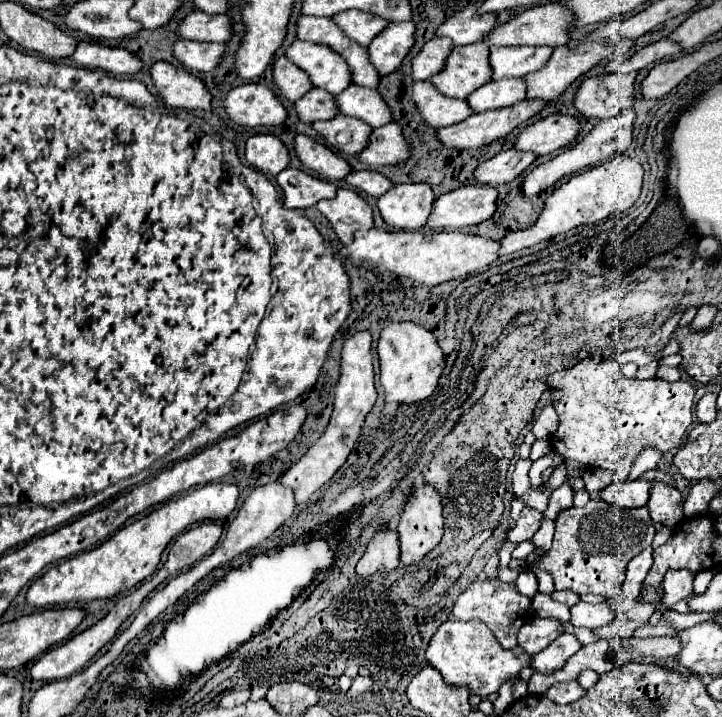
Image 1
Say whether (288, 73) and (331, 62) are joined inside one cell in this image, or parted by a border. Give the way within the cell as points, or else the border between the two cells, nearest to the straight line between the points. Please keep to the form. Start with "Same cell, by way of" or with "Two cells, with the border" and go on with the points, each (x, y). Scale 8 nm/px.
Two cells, with the border (284, 56), (289, 58), (300, 70), (303, 70), (308, 75), (313, 87)

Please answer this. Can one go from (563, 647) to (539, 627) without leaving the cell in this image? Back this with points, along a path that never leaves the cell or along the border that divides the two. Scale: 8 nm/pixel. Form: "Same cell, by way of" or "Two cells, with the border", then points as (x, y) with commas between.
Two cells, with the border (531, 657), (534, 654), (542, 652), (544, 648), (550, 646), (552, 642), (556, 641), (556, 638), (559, 638), (564, 633)

